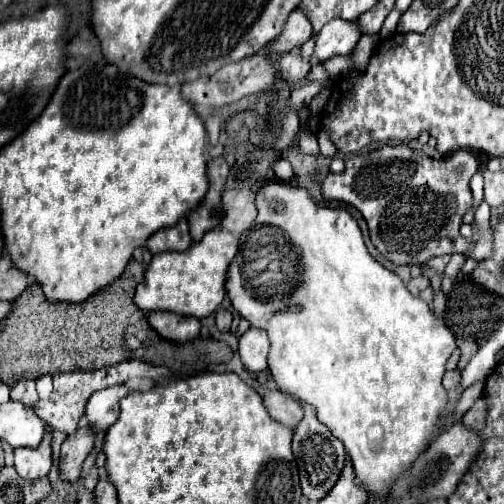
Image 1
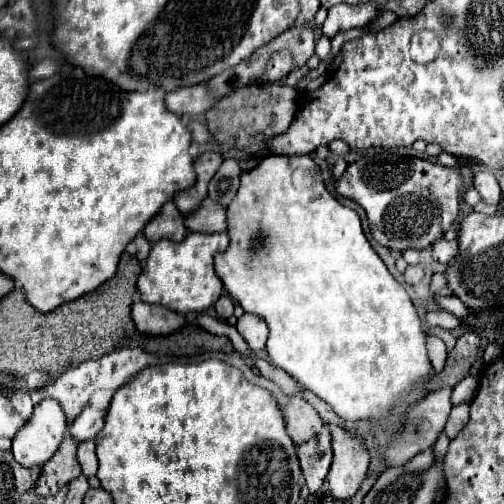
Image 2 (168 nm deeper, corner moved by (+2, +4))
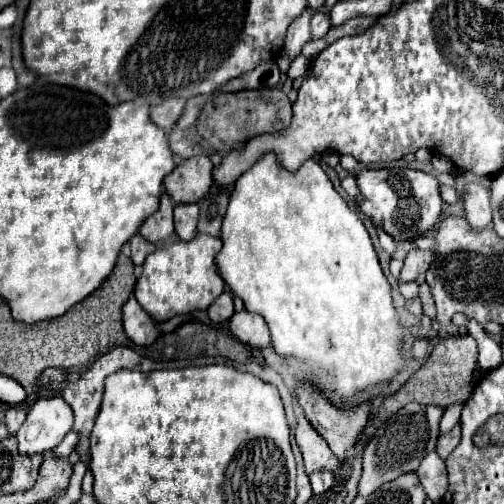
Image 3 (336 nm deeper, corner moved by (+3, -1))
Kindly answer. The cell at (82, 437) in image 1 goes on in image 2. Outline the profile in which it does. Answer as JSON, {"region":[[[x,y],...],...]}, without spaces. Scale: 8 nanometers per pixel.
{"region":[[[65,432],[65,438],[57,452],[43,464],[43,472],[33,486],[33,492],[37,496],[55,496],[79,474],[81,466],[77,462],[77,440],[73,440],[71,434]]]}

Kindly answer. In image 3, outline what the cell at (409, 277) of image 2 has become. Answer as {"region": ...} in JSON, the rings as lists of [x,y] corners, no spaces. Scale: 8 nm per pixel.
{"region":[[[417,250],[408,253],[404,259],[404,269],[400,273],[400,281],[416,281],[418,275],[426,273],[427,267],[434,262],[434,254],[430,250]]]}

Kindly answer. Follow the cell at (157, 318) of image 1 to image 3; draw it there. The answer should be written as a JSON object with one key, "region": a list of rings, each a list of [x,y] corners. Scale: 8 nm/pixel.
{"region":[[[130,297],[122,307],[122,321],[124,321],[126,335],[136,345],[150,345],[160,337],[160,329],[156,321],[138,305],[134,297]]]}

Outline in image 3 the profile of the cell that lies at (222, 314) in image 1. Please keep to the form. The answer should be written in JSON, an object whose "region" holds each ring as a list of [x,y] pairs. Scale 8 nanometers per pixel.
{"region":[[[222,293],[210,307],[208,307],[208,317],[214,323],[222,323],[226,319],[230,319],[234,313],[234,305],[232,305],[232,295],[230,293]]]}

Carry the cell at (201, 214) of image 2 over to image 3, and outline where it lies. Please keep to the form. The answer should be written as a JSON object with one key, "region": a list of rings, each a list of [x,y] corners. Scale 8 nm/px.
{"region":[[[176,205],[174,207],[174,227],[182,241],[190,241],[198,235],[198,205]]]}

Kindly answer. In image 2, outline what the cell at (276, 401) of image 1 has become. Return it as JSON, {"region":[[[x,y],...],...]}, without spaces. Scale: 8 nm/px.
{"region":[[[293,396],[289,400],[289,404],[283,408],[283,416],[285,416],[287,432],[297,446],[315,438],[321,432],[319,414],[313,410],[311,404],[307,404],[307,400],[299,396]]]}

